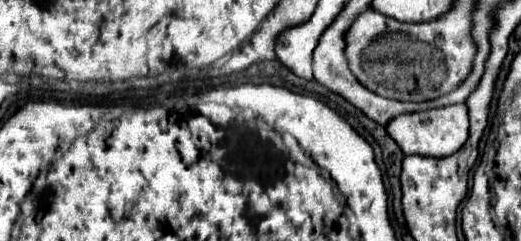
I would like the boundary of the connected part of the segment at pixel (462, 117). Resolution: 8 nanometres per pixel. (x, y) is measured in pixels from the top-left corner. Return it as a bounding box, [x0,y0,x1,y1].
[386,103,468,157]

